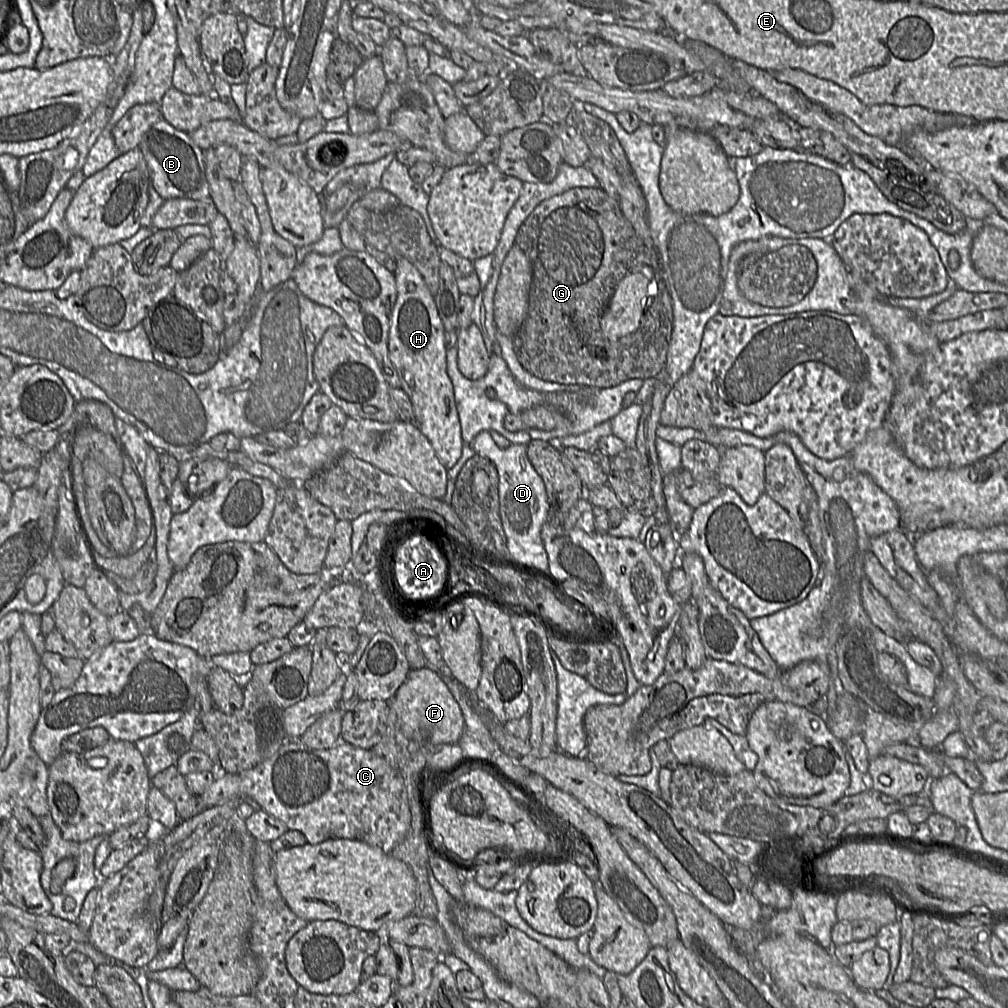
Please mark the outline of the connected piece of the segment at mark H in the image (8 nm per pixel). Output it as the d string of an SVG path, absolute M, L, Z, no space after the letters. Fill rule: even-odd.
M405 258L396 259L393 273L397 299L392 309L388 337L389 359L394 365L402 390L414 411L414 424L432 445L440 463L450 470L463 449L461 426L454 390L447 374L445 329L434 297L419 271Z

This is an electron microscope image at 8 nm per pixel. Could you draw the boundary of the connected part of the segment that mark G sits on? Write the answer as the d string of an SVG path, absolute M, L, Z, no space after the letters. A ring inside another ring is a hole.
M577 187L569 189L562 194L553 196L542 201L526 218L520 226L516 238L517 245L529 259L533 269L533 280L528 296L528 312L519 330L513 336L513 351L521 366L533 376L552 383L580 385L588 388L610 388L621 384L629 379L639 378L642 380L657 377L663 370L668 354L669 344L673 330L673 306L668 288L663 279L663 267L659 253L655 249L647 249L637 238L631 223L622 214L619 200L610 198L604 190L599 188ZM633 264L647 264L655 274L657 294L651 298L644 311L640 327L633 333L623 336L618 340L609 340L601 329L601 317L606 311L610 300L621 280L629 273Z

